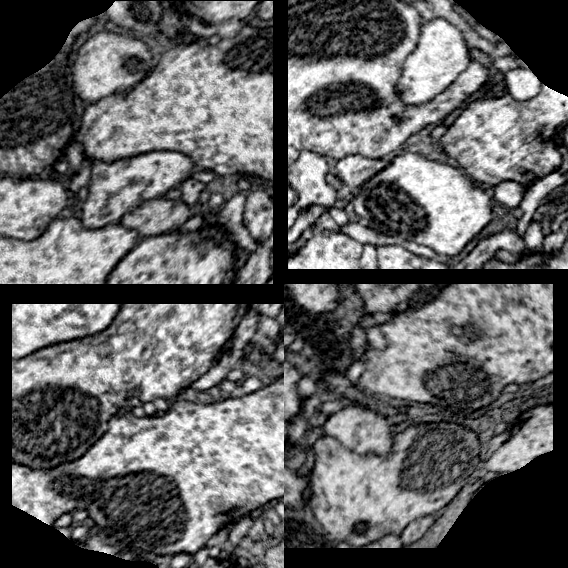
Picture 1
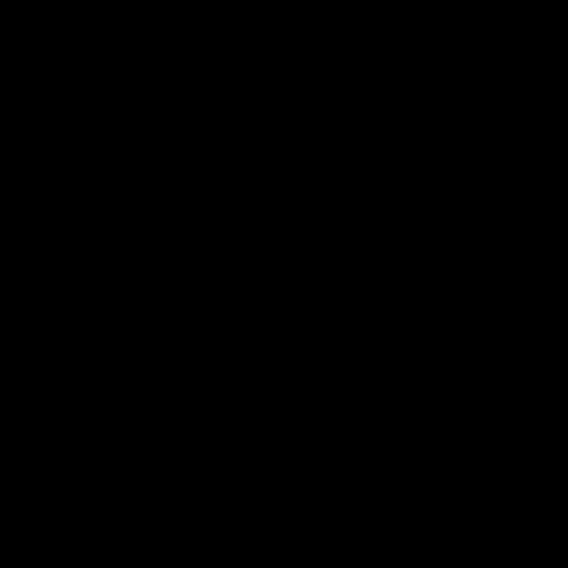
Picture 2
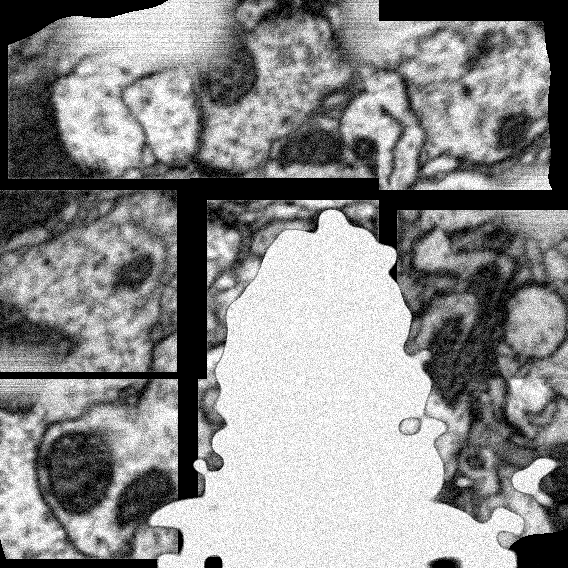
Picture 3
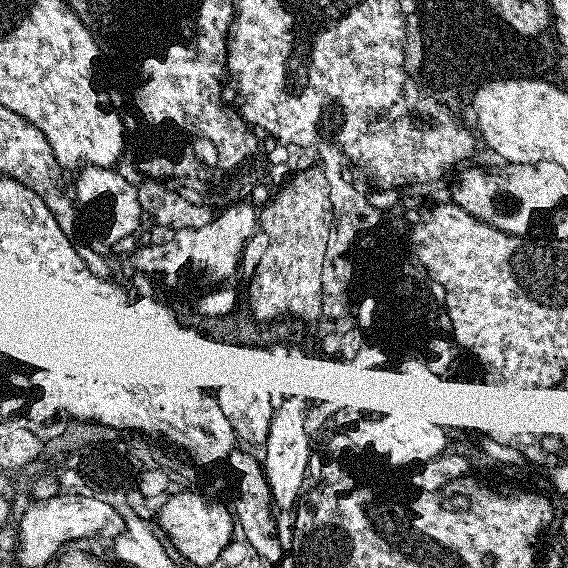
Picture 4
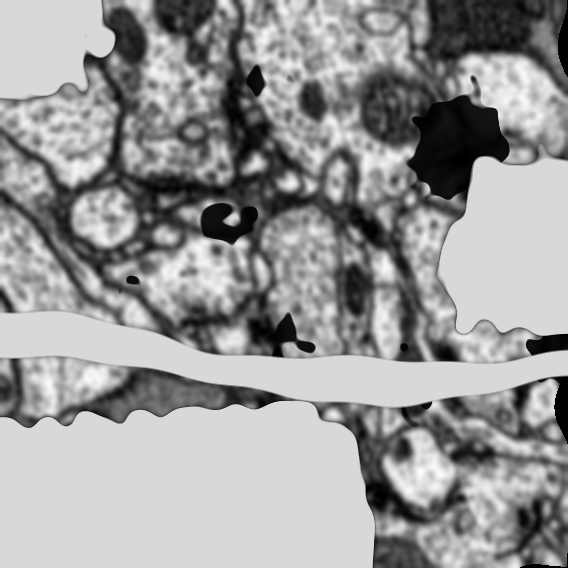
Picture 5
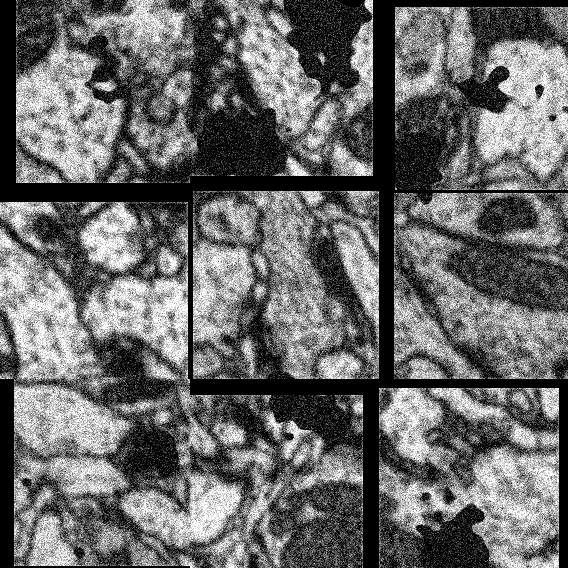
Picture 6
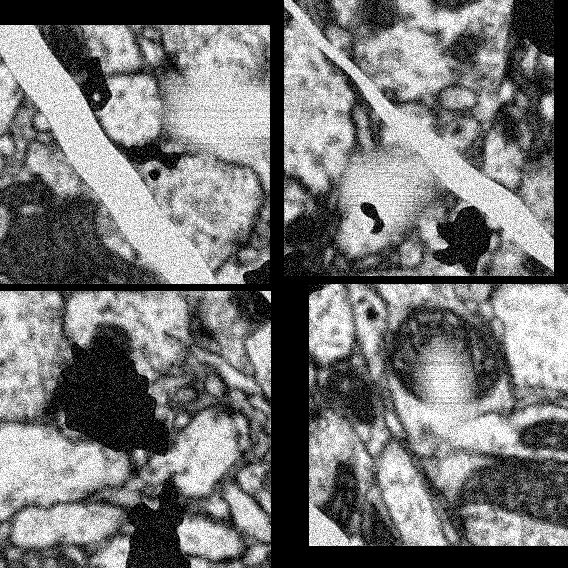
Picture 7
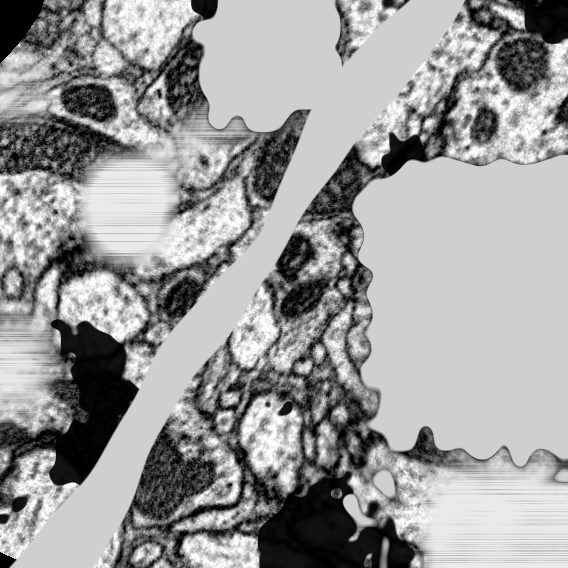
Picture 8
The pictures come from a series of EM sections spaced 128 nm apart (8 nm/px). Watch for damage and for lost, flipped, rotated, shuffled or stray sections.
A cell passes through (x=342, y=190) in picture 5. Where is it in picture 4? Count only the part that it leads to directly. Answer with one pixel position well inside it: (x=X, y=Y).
(x=353, y=221)

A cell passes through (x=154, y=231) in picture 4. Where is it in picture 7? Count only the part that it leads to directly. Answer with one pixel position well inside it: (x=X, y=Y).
(x=411, y=251)

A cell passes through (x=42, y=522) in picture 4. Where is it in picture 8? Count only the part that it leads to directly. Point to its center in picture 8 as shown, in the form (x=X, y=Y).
(x=244, y=556)

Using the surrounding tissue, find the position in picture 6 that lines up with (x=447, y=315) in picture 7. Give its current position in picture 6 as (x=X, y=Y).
(x=434, y=90)

